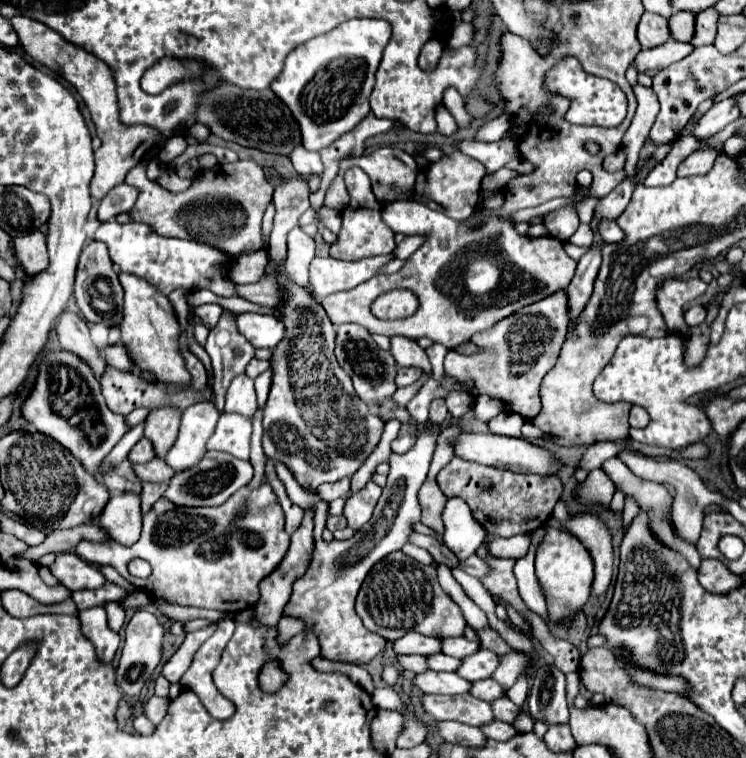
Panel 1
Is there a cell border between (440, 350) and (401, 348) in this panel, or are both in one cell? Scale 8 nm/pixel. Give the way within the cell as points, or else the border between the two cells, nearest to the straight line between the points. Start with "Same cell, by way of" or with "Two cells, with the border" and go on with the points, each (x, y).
Two cells, with the border (425, 350), (429, 362), (432, 364), (433, 377)

